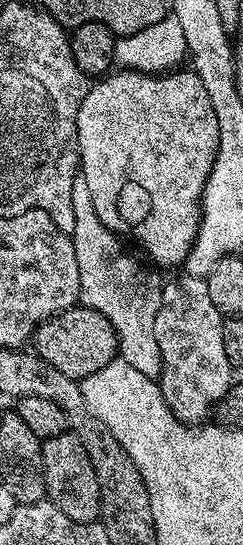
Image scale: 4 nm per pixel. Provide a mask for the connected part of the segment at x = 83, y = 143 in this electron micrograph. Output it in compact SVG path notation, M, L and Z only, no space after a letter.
M122 69L117 72L119 75L107 74L95 82L98 83L95 87L93 84L87 90L76 117L80 178L88 181L88 193L92 193L92 205L96 209L96 217L100 217L100 221L104 221L104 225L108 225L108 229L112 229L115 235L119 237L126 237L126 234L131 231L134 234L135 241L155 259L153 262L159 268L174 267L177 263L178 266L185 264L190 246L193 245L195 237L198 236L198 221L202 213L202 194L206 188L208 177L212 173L212 165L216 161L218 138L220 137L216 113L212 109L212 101L208 101L208 92L204 89L200 77L192 69L182 70L174 69L169 73L144 75L140 71Z

